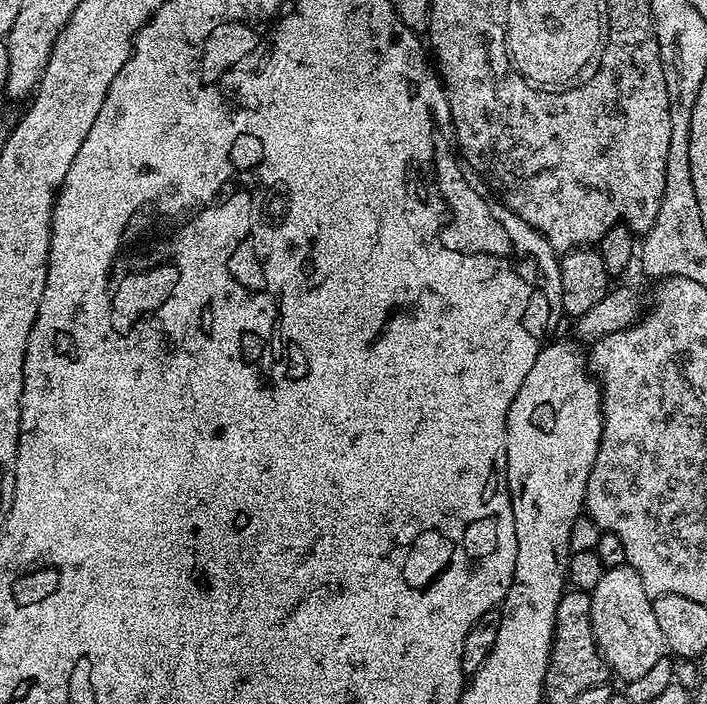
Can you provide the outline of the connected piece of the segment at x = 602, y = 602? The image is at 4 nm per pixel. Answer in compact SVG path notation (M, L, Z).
M609 568L602 574L602 582L594 586L590 593L592 597L592 629L596 645L600 647L600 653L608 663L609 669L621 676L624 682L639 678L641 674L647 674L654 667L654 662L665 659L666 645L662 638L662 630L654 619L652 609L653 597L646 594L646 586L642 586L642 578L632 568Z

